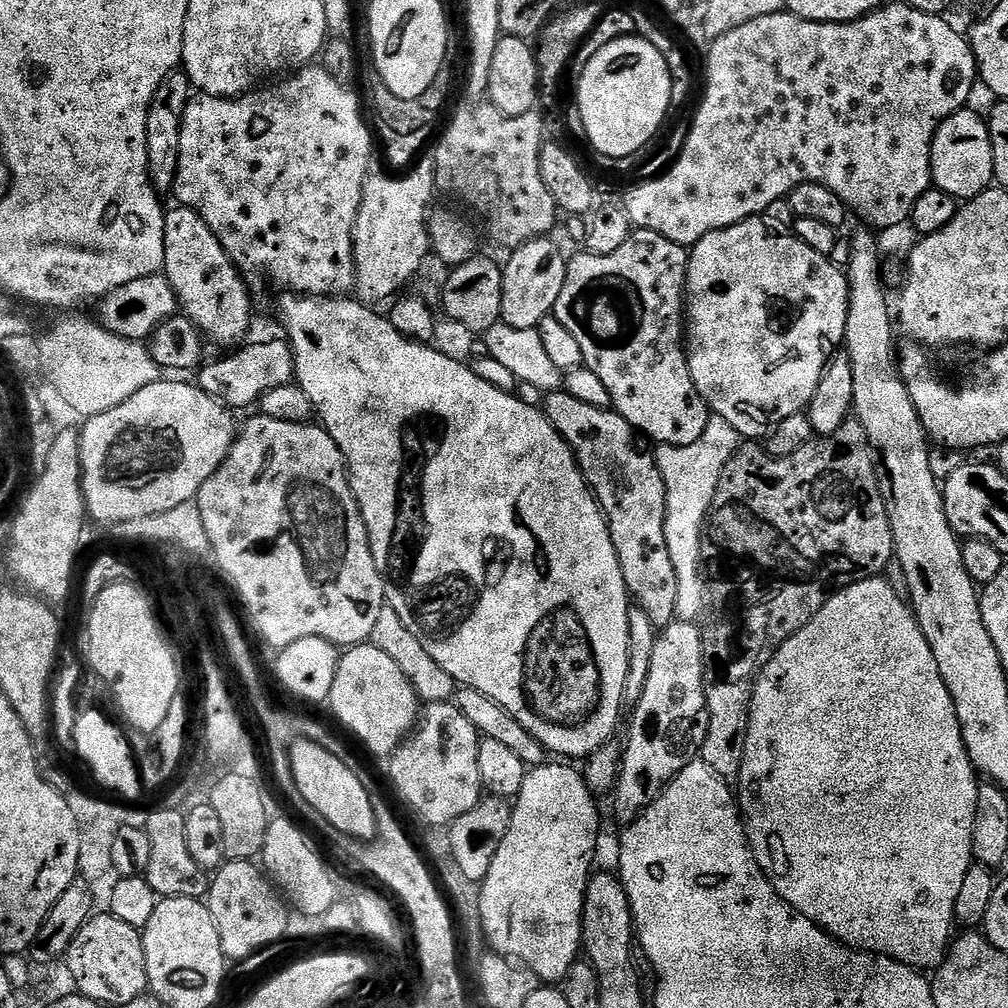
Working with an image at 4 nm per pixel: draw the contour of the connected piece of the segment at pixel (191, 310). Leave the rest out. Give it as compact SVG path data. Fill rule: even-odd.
M179 206L173 209L164 217L162 274L174 290L179 311L192 320L209 341L212 339L216 344L232 344L228 346L239 345L252 324L252 300L244 286L245 279L218 238L214 238L214 230L202 222L198 213Z

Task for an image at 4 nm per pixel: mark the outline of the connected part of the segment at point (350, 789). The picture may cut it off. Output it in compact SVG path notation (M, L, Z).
M313 740L296 742L289 750L289 760L298 791L334 830L359 842L371 841L377 835L373 793L367 792L362 782L358 782L354 770L342 766L334 754L322 750Z

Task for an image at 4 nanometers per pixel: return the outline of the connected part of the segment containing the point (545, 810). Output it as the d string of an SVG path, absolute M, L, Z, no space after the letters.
M545 762L537 764L531 770L525 771L522 790L514 797L512 804L512 821L508 827L506 838L502 846L498 846L498 854L494 854L494 862L486 874L486 878L480 884L480 930L482 940L491 951L499 956L507 956L509 960L517 965L523 966L537 981L540 982L560 982L565 974L570 970L572 964L577 963L582 952L582 929L584 926L584 892L588 888L590 871L588 867L592 864L592 851L596 848L596 835L600 832L600 812L596 809L597 800L594 794L589 791L588 784L585 783L583 775L571 768L571 763L556 762L551 764Z

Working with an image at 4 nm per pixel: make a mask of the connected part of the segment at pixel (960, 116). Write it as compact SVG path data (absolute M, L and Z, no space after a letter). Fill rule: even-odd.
M965 106L938 126L932 143L932 183L958 202L973 200L994 184L994 150L988 121Z

